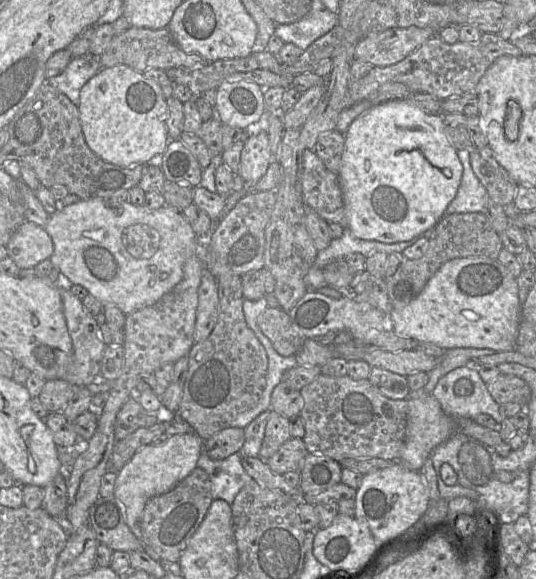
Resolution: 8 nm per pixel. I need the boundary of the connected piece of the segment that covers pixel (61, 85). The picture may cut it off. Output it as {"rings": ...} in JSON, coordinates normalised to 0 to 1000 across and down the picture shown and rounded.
{"rings":[[[159,97],[134,100],[121,121],[86,142],[104,154],[106,157],[119,162],[138,181],[144,185],[149,180],[149,157],[151,152],[188,119],[187,107],[181,102],[172,102],[170,109],[164,105],[164,100]]]}

